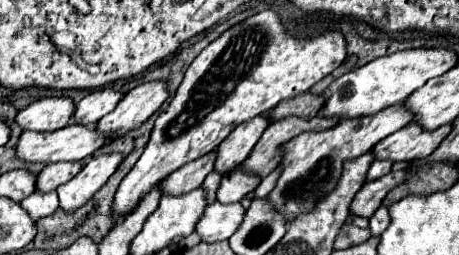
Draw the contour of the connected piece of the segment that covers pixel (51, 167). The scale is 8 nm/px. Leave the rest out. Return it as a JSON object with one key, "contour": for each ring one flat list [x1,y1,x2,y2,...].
{"contour":[[54,162,48,164,40,174,38,174,38,190,40,192,52,192,58,186,66,184,70,178,74,178,82,170,80,162]]}

